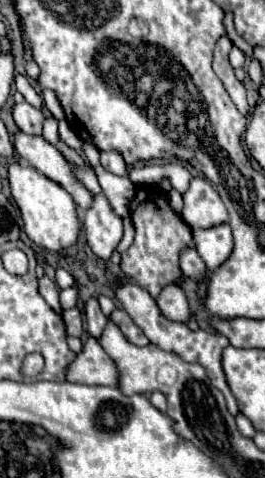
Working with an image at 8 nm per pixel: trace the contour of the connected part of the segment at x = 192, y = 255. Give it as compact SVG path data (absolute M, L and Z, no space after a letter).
M183 249L181 257L179 257L179 267L191 279L203 279L207 273L207 265L199 257L197 249Z

